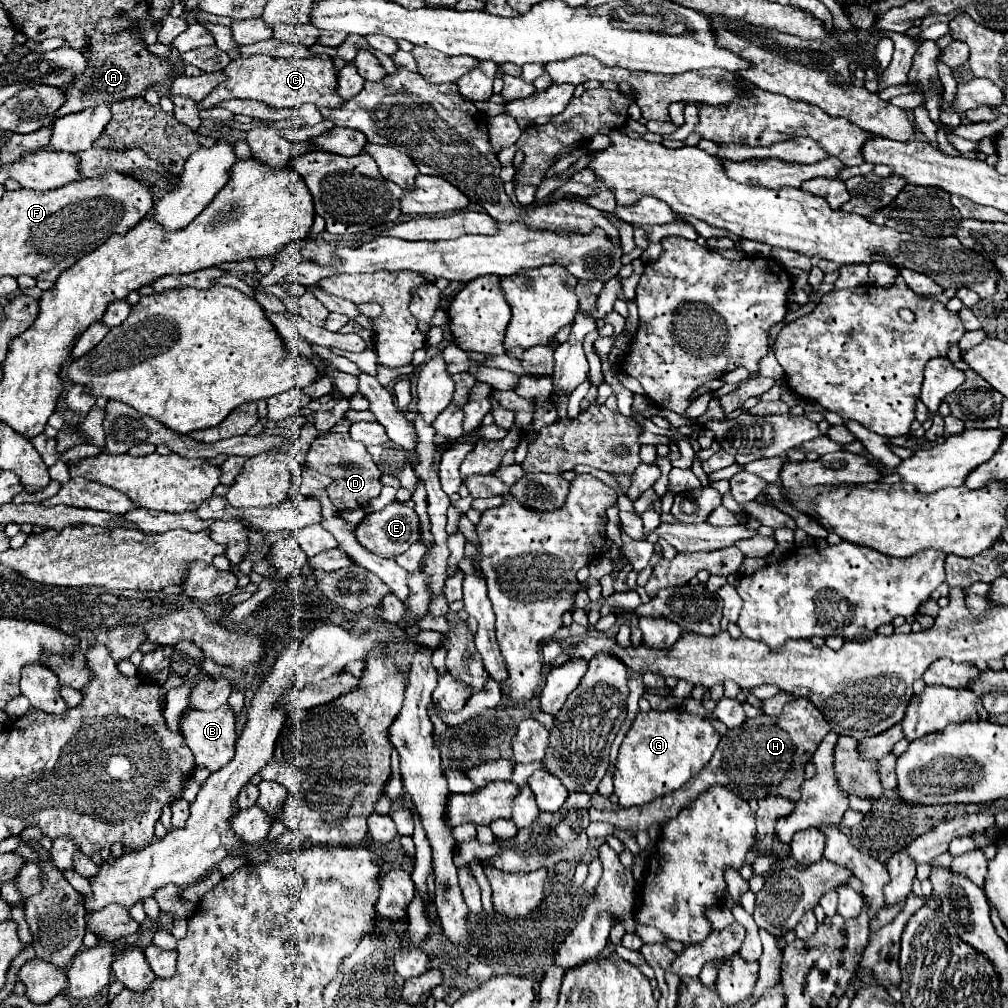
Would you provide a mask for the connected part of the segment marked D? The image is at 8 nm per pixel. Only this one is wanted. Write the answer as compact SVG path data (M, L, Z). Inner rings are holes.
M329 433L325 437L317 437L307 451L305 471L319 471L333 479L333 483L327 487L327 495L339 513L355 511L381 493L381 471L373 463L365 445L353 441L347 433Z

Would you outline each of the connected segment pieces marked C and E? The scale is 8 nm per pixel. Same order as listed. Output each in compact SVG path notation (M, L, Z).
M269 55L237 57L229 67L223 69L227 75L221 85L217 85L197 109L211 109L227 99L255 99L267 103L269 107L301 107L313 103L317 107L339 107L341 99L335 93L337 73L329 55L313 55L309 59L275 59Z
M391 503L381 511L369 513L357 525L355 537L371 553L395 559L419 539L419 517L413 509Z

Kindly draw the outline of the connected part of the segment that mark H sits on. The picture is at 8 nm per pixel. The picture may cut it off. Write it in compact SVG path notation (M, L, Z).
M799 697L787 703L777 717L759 715L747 719L737 729L729 729L721 737L715 755L705 769L713 773L713 783L731 789L745 797L745 801L763 799L767 795L781 795L797 801L799 785L803 783L803 765L815 753L829 729L821 711L809 699Z

